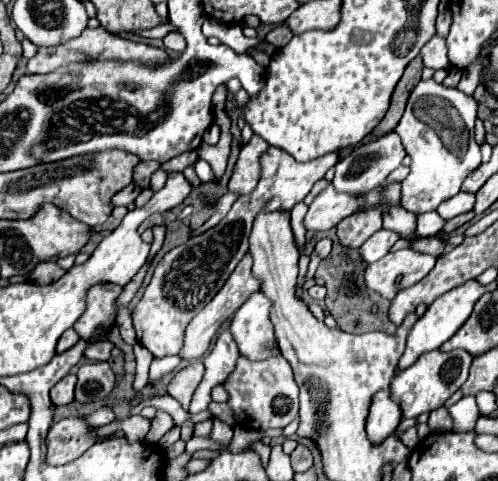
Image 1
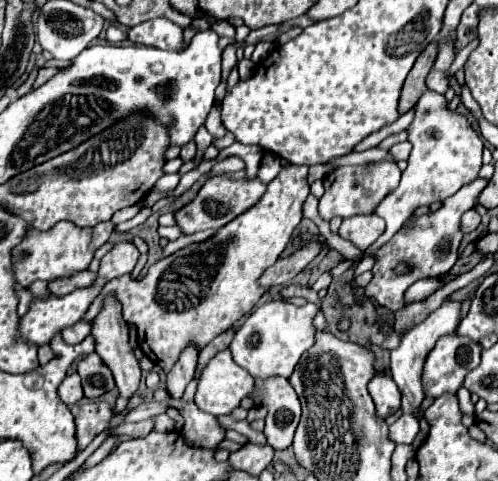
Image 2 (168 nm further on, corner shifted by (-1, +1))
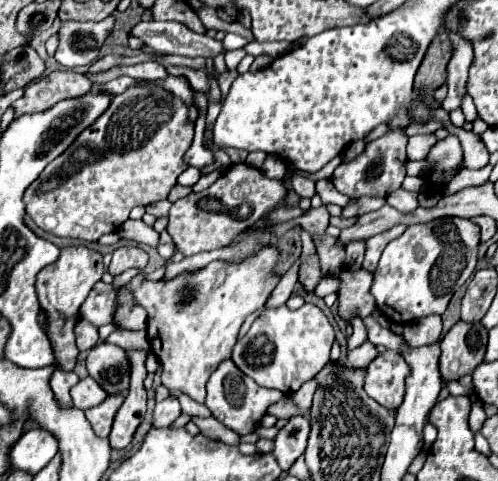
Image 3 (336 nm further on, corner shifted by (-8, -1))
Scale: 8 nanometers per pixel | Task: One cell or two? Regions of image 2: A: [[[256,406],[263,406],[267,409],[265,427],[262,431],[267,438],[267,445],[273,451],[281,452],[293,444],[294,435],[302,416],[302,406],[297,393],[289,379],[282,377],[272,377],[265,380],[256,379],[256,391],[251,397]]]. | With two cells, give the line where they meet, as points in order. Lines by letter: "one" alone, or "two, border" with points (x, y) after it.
A: one

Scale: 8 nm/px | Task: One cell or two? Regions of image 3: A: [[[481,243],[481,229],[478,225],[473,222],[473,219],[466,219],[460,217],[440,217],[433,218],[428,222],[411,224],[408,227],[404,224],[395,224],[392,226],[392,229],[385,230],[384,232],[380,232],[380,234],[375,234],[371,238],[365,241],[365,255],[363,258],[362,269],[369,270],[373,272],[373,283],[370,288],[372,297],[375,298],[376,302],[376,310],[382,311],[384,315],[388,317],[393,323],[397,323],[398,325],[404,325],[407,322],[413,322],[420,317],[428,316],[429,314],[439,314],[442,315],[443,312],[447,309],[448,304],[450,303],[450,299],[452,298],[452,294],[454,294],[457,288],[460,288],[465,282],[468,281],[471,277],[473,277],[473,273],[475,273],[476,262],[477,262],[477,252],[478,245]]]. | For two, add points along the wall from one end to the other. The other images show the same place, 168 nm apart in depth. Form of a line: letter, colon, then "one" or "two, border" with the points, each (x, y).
A: two, border (406, 226), (399, 236), (392, 239), (383, 248), (374, 272)

